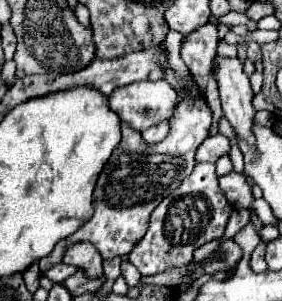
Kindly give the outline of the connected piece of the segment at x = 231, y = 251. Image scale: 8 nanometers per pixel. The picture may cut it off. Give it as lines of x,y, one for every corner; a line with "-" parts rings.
227,239
227,241
223,241
219,249
221,249
221,251
223,251
223,255
225,255
225,257
223,257
223,261
217,261
217,263
213,263
213,265
205,267
205,269
199,269
199,271
195,273
195,279
197,279
199,275
203,275
203,273
215,273
215,271
233,269
233,267
235,267
235,263
239,263
239,259
243,257
243,251
241,251
241,247
235,243
235,239

